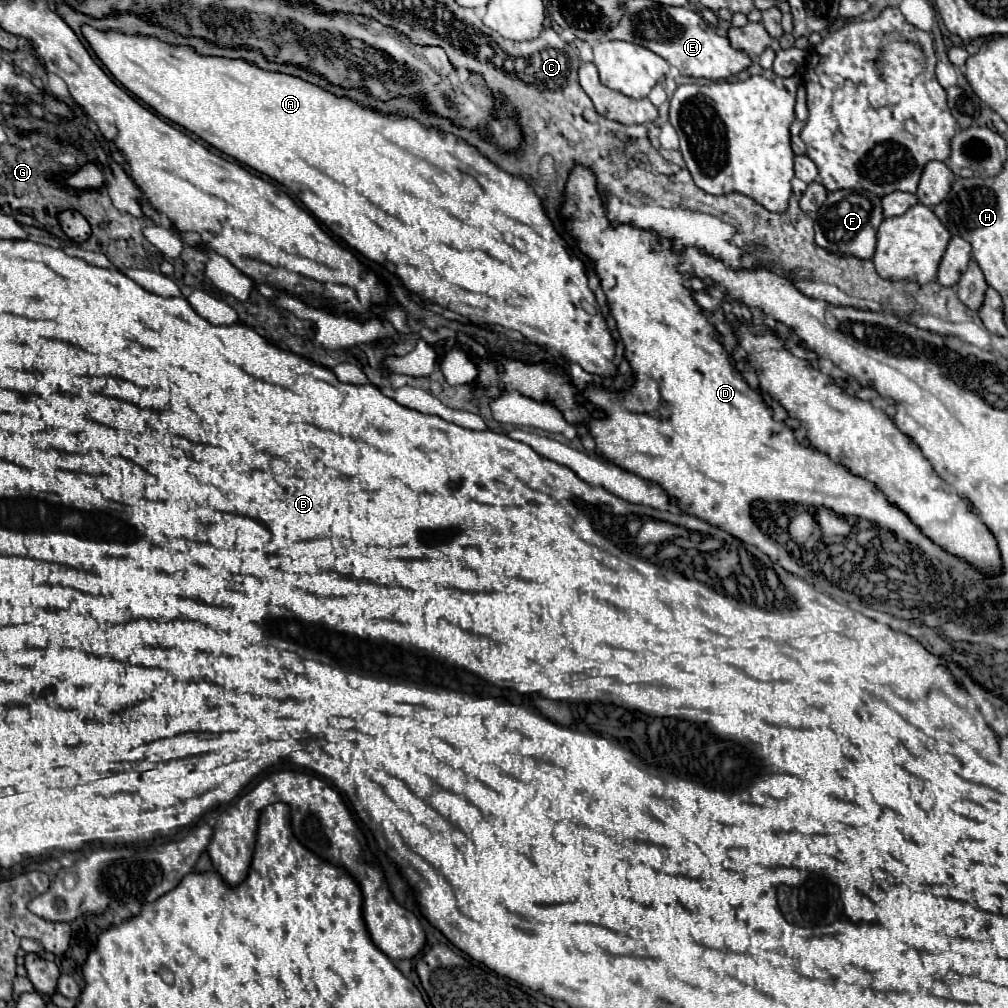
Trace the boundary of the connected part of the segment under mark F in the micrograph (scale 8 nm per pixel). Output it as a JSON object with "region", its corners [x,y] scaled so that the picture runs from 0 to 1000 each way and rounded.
{"region":[[[829,188],[821,190],[819,200],[808,214],[808,220],[813,224],[810,226],[810,242],[821,248],[831,248],[835,252],[845,252],[851,256],[865,256],[869,244],[869,228],[875,214],[873,196],[859,188]]]}

